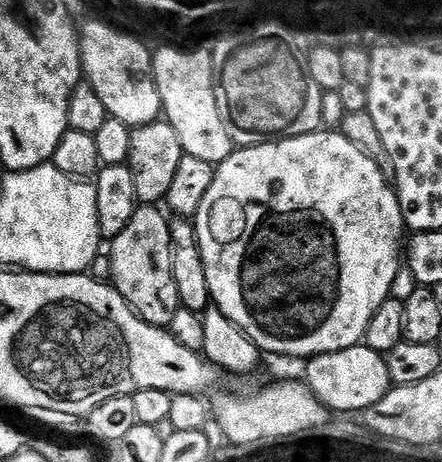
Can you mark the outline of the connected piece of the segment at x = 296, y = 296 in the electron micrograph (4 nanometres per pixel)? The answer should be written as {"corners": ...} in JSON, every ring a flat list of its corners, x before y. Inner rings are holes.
{"corners":[[324,131,272,138,267,142,256,142,232,152,230,158,215,165,210,190,206,190,206,198,202,198,202,206,198,206,194,217,211,303,218,310,222,310,222,314,226,314,230,322,237,324,264,354,273,352,276,356,311,358,318,354,330,354,334,350,346,350,361,343,370,326,370,318,374,318,378,306,382,306,382,302,386,302,393,295,392,287,396,284,400,264,402,268,402,245,406,240,406,229,395,187,389,181,388,184,384,181,385,169,376,164,374,158,358,150,358,146,354,146,354,142,350,142,350,138,346,138,340,131]]}

